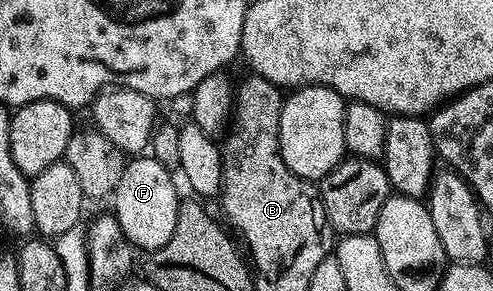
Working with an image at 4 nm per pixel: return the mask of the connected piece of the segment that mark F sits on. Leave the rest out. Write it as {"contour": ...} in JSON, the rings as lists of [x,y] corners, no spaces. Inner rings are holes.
{"contour":[[[139,155],[128,160],[113,194],[113,212],[121,231],[131,240],[136,250],[154,251],[169,243],[177,223],[181,194],[175,190],[172,170],[166,169],[156,157]]]}

